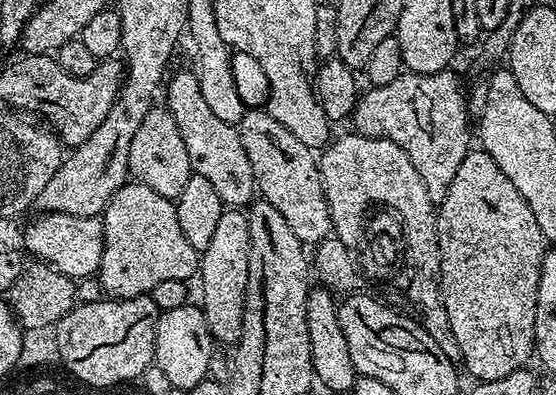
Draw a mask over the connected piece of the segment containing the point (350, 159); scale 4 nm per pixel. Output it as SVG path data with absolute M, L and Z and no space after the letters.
M349 134L339 139L337 136L318 159L318 172L322 178L324 197L328 201L333 238L346 247L355 246L356 242L350 238L350 203L354 203L354 208L362 207L362 195L369 196L370 204L383 203L386 206L383 208L393 212L401 222L405 254L410 254L408 277L414 280L414 298L408 301L409 306L418 310L417 318L428 337L432 337L432 341L436 341L440 347L450 347L456 337L452 337L452 321L448 321L442 300L442 285L438 277L438 221L435 204L428 197L428 189L420 173L416 173L416 165L412 165L410 155L404 153L400 145L391 139L369 139L367 135Z

